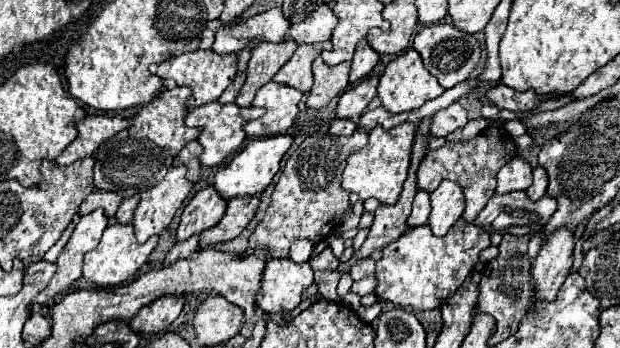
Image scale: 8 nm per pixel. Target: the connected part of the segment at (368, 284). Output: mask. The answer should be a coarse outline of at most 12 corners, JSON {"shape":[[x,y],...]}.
{"shape":[[376,276],[352,284],[358,296],[376,294]]}

